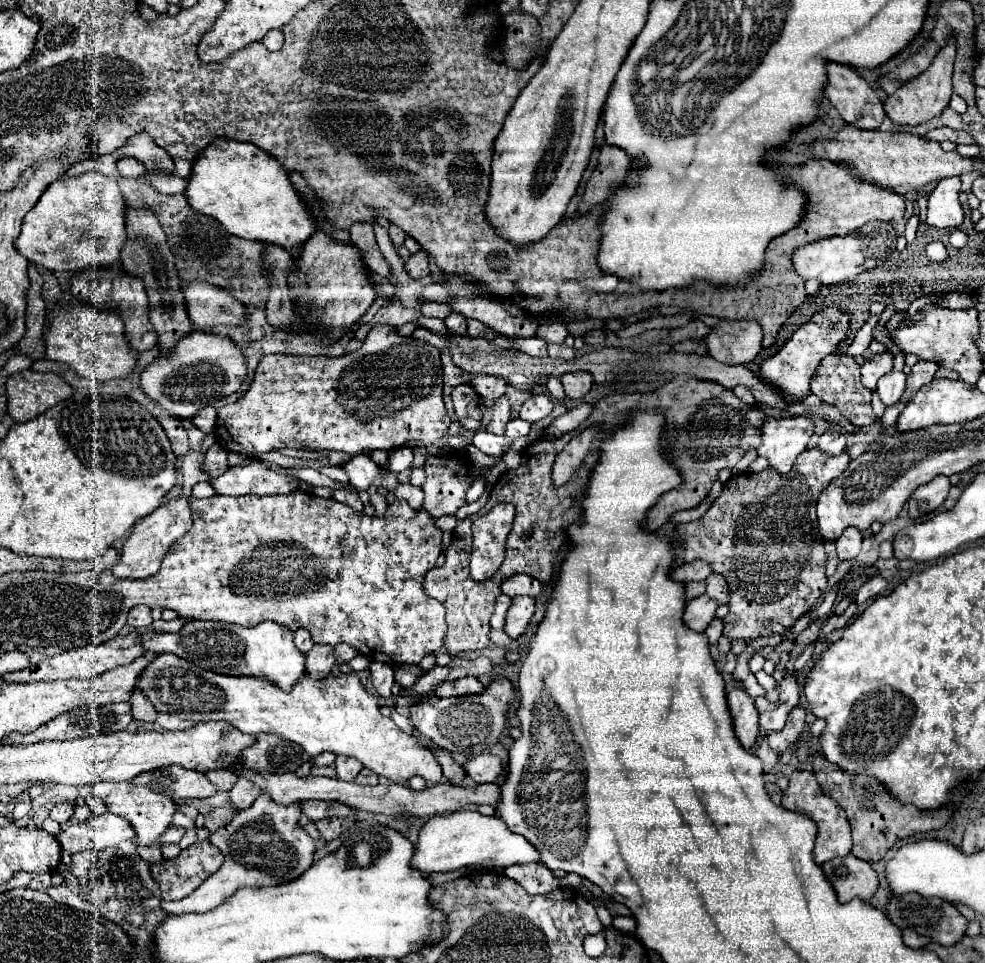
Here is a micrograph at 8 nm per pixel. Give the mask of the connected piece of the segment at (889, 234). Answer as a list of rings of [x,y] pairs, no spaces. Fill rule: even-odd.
[[[874,220],[870,224],[864,224],[862,228],[858,228],[858,232],[852,232],[850,236],[832,236],[832,238],[816,240],[814,244],[796,248],[792,256],[792,264],[794,264],[794,270],[804,280],[816,278],[824,286],[834,286],[834,284],[852,280],[866,270],[878,268],[892,256],[894,250],[896,250],[896,230],[892,228],[890,222]]]

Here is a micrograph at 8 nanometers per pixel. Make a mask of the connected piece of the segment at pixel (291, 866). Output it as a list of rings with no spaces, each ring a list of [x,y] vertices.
[[[262,792],[252,806],[238,812],[226,826],[218,828],[210,836],[210,842],[224,856],[224,864],[220,866],[220,870],[214,872],[206,882],[202,882],[190,896],[176,902],[162,902],[162,908],[170,914],[204,914],[214,910],[218,904],[226,902],[238,888],[266,888],[266,886],[280,886],[284,882],[292,882],[312,866],[312,856],[314,856],[314,840],[304,832],[304,828],[300,828],[298,824],[300,816],[302,816],[300,802],[294,802],[290,806],[278,806],[274,804],[274,800],[270,800],[270,796],[266,796],[266,792]]]

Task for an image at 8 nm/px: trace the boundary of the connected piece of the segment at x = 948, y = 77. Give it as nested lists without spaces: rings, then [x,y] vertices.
[[[948,36],[946,46],[936,54],[932,64],[918,76],[914,76],[910,82],[902,84],[894,94],[890,94],[884,100],[884,110],[888,118],[894,124],[922,124],[930,118],[940,116],[940,112],[948,106],[950,94],[952,94],[952,66],[954,66],[954,54],[956,54],[956,36]]]

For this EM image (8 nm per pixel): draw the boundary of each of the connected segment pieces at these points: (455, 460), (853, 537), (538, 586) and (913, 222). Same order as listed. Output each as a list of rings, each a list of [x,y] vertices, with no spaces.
[[[446,454],[446,456],[428,456],[424,464],[426,482],[422,484],[422,490],[426,494],[424,498],[424,510],[430,512],[434,518],[440,518],[444,514],[454,514],[458,508],[466,504],[466,492],[468,492],[468,470],[470,460],[464,454]]]
[[[846,528],[846,532],[834,544],[836,544],[840,560],[854,560],[860,552],[862,534],[858,528]]]
[[[516,574],[510,580],[502,582],[502,592],[508,594],[510,598],[514,598],[514,596],[538,598],[542,594],[542,590],[544,590],[544,584],[532,576],[526,576],[526,574]]]
[[[913,215],[907,220],[904,237],[906,238],[908,244],[912,243],[915,240],[919,224],[919,217],[916,215]]]

